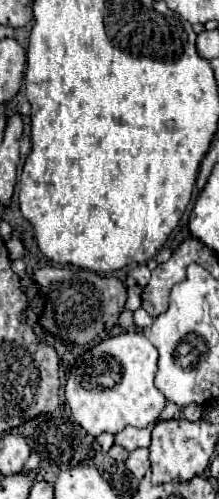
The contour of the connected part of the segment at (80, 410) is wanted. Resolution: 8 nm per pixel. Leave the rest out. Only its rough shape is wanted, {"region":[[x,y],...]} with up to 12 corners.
{"region":[[129,331],[81,355],[65,397],[94,437],[153,425],[157,349]]}

